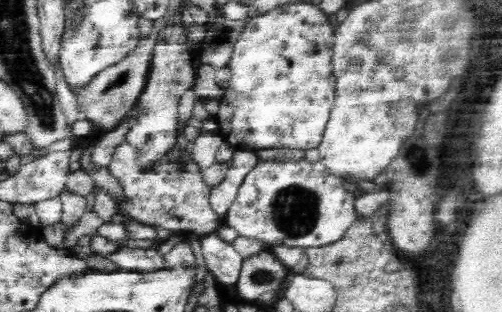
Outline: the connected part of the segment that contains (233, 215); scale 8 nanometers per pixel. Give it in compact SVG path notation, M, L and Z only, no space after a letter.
M304 158L296 162L273 162L259 159L244 175L237 198L229 205L223 220L225 224L237 231L238 236L260 240L266 248L288 246L306 249L333 244L355 221L361 219L355 208L357 196L353 196L352 192L347 192L343 188L343 178L334 175L319 160L311 163Z

